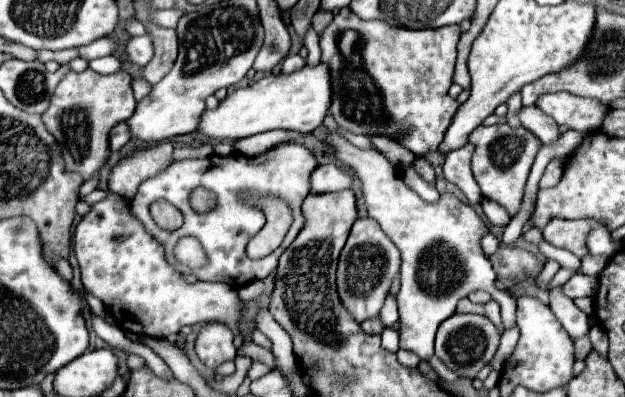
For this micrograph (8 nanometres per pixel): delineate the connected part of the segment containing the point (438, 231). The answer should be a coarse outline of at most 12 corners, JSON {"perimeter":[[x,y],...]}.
{"perimeter":[[331,128],[369,216],[401,252],[399,348],[429,360],[457,300],[487,290],[487,226],[453,194],[427,204],[381,152]]}

